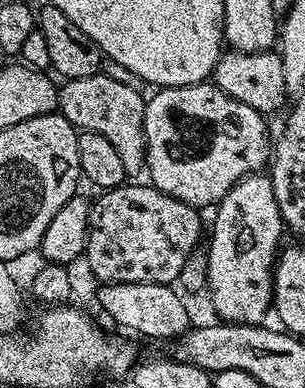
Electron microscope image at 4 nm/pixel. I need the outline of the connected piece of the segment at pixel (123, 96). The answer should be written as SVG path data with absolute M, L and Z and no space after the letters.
M99 74L88 78L66 80L58 90L57 111L75 128L92 132L101 130L116 146L120 159L124 162L127 177L134 178L146 166L146 138L144 136L144 110L146 100L130 84L117 80L114 76Z

